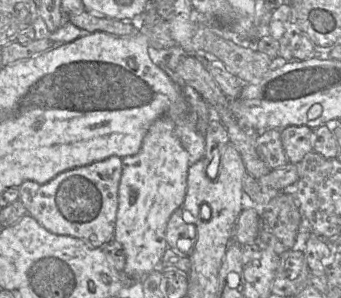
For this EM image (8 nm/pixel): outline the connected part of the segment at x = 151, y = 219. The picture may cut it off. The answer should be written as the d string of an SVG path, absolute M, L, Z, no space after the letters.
M161 116L151 125L138 153L122 158L114 238L123 246L126 256L123 273L130 278L142 280L147 274L159 267L161 258L168 247L166 229L169 218L174 211L182 207L186 196L189 166L188 153L177 136L177 126L167 116Z

